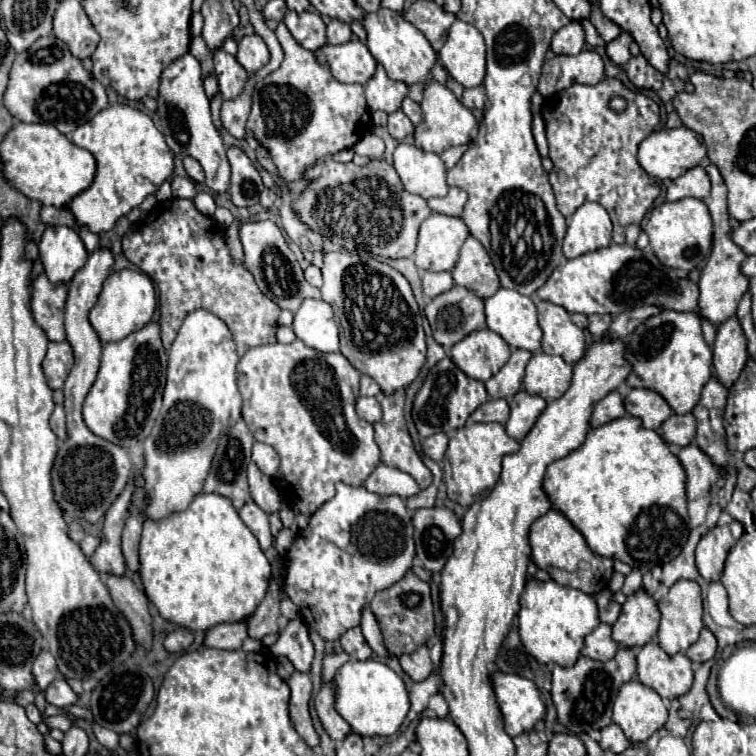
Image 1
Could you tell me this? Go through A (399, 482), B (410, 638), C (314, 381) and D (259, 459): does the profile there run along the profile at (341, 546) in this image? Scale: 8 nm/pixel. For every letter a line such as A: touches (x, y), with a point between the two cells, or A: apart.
A: touches (383, 495)
B: touches (387, 587)
C: touches (334, 494)
D: apart

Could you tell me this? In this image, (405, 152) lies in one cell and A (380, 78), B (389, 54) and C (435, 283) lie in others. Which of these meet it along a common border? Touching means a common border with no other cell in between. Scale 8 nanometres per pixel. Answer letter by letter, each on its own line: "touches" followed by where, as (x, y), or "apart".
A: apart
B: apart
C: apart

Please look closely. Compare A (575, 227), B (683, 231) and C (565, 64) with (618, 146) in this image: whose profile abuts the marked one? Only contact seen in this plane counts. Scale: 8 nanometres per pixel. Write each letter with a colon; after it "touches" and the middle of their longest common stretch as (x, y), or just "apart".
A: touches (605, 211)
B: touches (647, 216)
C: touches (575, 83)

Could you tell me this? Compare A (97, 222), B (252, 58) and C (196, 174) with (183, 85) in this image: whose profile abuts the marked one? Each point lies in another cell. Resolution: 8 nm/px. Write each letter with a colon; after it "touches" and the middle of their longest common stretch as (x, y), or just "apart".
A: touches (164, 139)
B: apart
C: touches (199, 165)

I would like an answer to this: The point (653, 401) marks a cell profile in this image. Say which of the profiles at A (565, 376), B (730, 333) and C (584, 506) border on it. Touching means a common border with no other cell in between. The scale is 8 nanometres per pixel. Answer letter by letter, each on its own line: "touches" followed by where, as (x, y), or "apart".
A: apart
B: apart
C: touches (641, 423)

